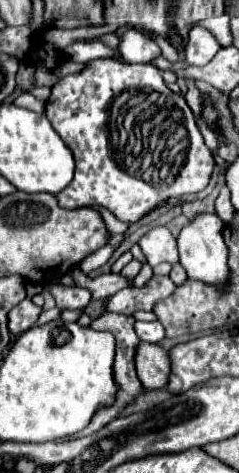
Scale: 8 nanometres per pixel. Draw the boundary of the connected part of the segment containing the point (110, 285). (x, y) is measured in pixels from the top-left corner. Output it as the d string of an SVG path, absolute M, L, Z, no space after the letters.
M75 266L71 272L69 272L73 278L75 278L75 284L77 286L83 286L83 288L89 288L91 294L93 294L93 300L103 300L123 288L127 288L133 280L131 278L125 278L121 274L103 274L95 280L91 280L89 276L85 276L79 266Z

